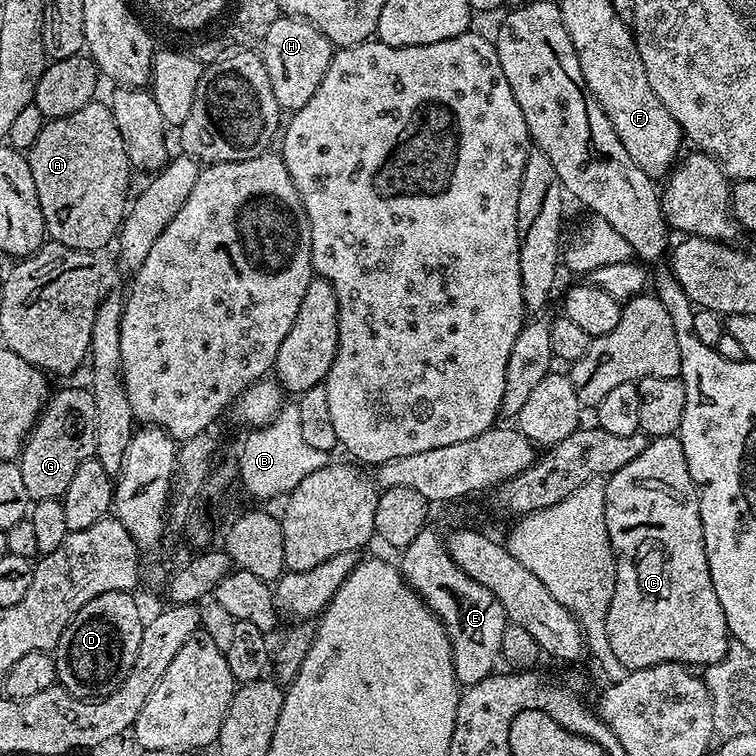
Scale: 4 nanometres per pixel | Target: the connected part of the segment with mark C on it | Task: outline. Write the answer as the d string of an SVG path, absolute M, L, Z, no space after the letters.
M679 435L649 439L646 450L638 458L607 477L604 489L606 530L616 555L616 589L606 614L610 650L629 670L666 663L717 664L728 653L730 633L726 614L722 614L722 602L718 602L718 594L714 594L702 534L700 495L694 478L690 478L690 466L686 466Z

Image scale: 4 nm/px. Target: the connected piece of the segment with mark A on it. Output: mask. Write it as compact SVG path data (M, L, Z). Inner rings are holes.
M100 103L87 104L66 118L47 121L42 134L38 134L38 142L34 142L27 153L30 174L34 174L34 186L38 190L38 206L42 206L45 233L55 243L87 252L100 252L117 239L120 223L130 203L128 183L134 175L128 162L128 147L124 145L118 122L114 122L111 107Z

